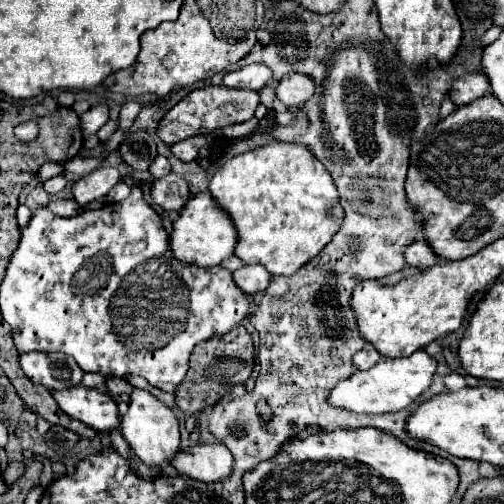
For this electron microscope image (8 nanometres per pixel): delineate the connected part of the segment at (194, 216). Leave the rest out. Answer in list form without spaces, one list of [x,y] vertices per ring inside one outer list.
[[[199,192],[191,196],[185,208],[179,212],[179,218],[173,222],[173,234],[169,238],[169,248],[175,258],[187,264],[197,266],[219,266],[225,258],[233,254],[237,244],[237,234],[229,216],[213,204],[209,192]]]

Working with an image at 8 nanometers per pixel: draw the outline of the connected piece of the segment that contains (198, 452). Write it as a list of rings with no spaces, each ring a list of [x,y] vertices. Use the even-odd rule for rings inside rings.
[[[195,444],[181,448],[175,454],[175,460],[171,460],[171,466],[179,474],[211,484],[231,474],[233,456],[223,444]]]

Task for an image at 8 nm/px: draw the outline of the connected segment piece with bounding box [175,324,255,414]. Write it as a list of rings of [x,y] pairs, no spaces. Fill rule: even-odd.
[[[237,324],[231,332],[223,336],[213,336],[203,344],[197,344],[191,352],[189,372],[185,380],[175,390],[175,406],[185,414],[203,412],[209,406],[215,406],[237,382],[247,382],[253,372],[253,342],[245,326]],[[201,380],[201,382],[197,382]]]

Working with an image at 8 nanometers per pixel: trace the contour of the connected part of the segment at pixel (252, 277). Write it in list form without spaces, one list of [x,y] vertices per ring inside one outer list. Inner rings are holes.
[[[255,264],[255,266],[241,266],[233,272],[233,280],[237,288],[241,288],[245,294],[255,294],[259,290],[265,290],[269,286],[269,272]]]

